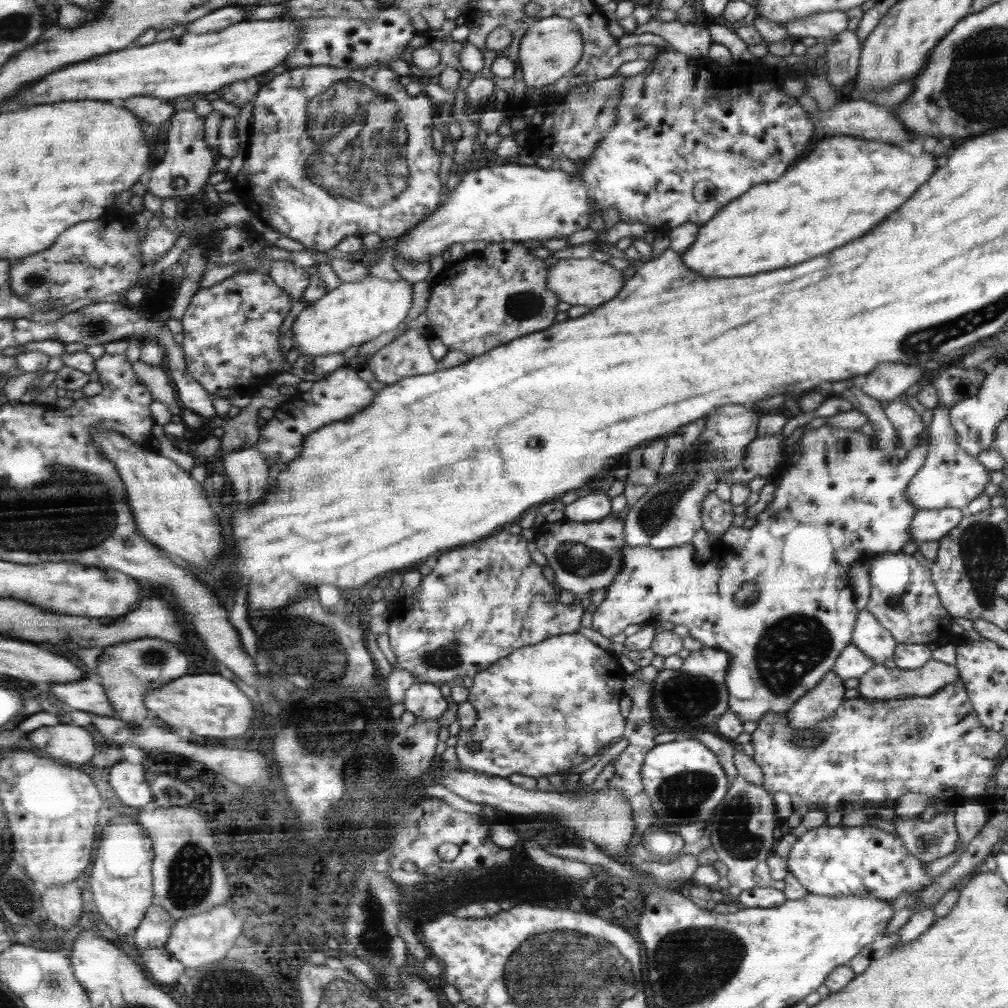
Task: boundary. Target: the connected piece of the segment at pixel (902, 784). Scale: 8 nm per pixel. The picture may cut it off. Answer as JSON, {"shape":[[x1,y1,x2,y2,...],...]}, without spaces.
{"shape":[[961,678,930,696,874,701,845,698,834,715,805,729,792,729,785,713,768,712,757,722,750,742,754,748,753,761,762,770,762,787,771,794,789,794,794,813,804,817,810,811,838,812,844,817,860,812,875,819,881,814,882,804,885,815,881,814,880,819,893,816,908,792,938,796,944,790,954,790,956,796,964,794,964,798,984,794,1002,764,996,756,1006,746,1002,733,992,732,982,724]]}

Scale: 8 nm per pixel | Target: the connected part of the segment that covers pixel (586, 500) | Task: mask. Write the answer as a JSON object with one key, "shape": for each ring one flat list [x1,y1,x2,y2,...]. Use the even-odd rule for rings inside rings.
{"shape":[[593,490,565,507,566,518,579,523,600,521,610,513,611,497,608,493,596,493]]}

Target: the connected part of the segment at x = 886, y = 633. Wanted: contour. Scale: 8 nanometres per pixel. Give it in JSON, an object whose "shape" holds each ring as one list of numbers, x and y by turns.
{"shape":[[868,609,860,611,851,643,866,656,872,657,877,664,884,664,887,659,893,658,897,645,890,631]]}

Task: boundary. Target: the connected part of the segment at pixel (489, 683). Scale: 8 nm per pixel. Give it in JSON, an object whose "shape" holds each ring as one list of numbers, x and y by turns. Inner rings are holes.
{"shape":[[581,633,558,635,519,648,473,676,467,700,476,709,477,718,470,730,457,734,457,762,462,769,468,767,502,778,520,773,535,779,548,774,569,773,589,765,588,758,598,748,626,732,619,702,622,682,627,682,627,676,622,666,616,666,610,650,606,652],[470,742,476,742,480,746,478,750,467,749,466,744]]}

